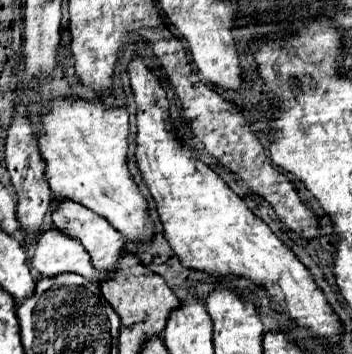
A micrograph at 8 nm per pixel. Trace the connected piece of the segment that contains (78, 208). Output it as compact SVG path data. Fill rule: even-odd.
M59 201L57 207L53 209L53 223L59 231L71 235L73 239L81 241L81 245L87 249L87 253L91 255L91 263L93 267L105 275L107 271L111 271L117 263L117 259L123 255L125 251L125 241L121 237L121 233L117 233L109 221L105 221L105 217L93 213L91 209L83 207L81 203L75 203L75 201Z

